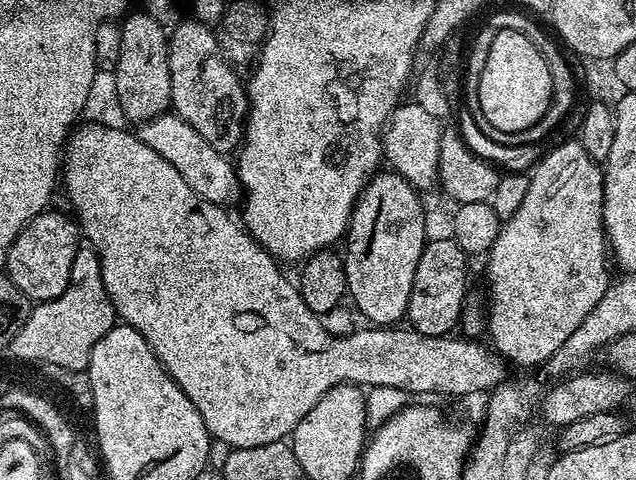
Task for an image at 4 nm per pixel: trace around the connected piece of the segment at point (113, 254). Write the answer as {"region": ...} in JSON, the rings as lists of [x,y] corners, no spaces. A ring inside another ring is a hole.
{"region":[[[83,123],[81,126],[75,127],[73,131],[69,133],[66,141],[66,147],[64,149],[64,167],[60,172],[60,180],[64,185],[66,183],[66,196],[70,199],[70,204],[74,207],[73,215],[76,217],[76,223],[80,229],[81,235],[84,237],[85,243],[89,247],[94,248],[98,252],[100,258],[100,266],[102,267],[102,277],[104,278],[104,290],[108,290],[108,298],[112,302],[114,307],[115,317],[121,323],[132,326],[132,330],[139,332],[144,338],[144,342],[148,342],[148,346],[152,346],[152,354],[156,354],[156,358],[164,366],[164,370],[169,374],[176,382],[176,386],[180,386],[180,390],[184,390],[184,394],[188,394],[188,402],[192,402],[192,406],[196,406],[196,410],[200,410],[200,418],[204,418],[204,426],[209,430],[211,437],[215,441],[218,440],[222,444],[227,444],[227,449],[233,450],[236,448],[247,448],[248,446],[264,446],[268,442],[276,442],[277,440],[286,440],[287,437],[293,433],[294,428],[300,422],[300,418],[304,418],[304,414],[308,414],[308,410],[312,410],[312,406],[316,406],[316,402],[320,402],[320,398],[324,394],[328,394],[328,390],[332,390],[332,386],[337,384],[357,384],[359,386],[365,386],[367,389],[372,388],[395,388],[396,390],[404,390],[407,394],[414,394],[414,392],[431,392],[434,396],[474,396],[477,392],[483,392],[483,394],[489,394],[494,391],[495,388],[500,384],[507,383],[508,376],[506,376],[506,368],[508,369],[507,361],[503,360],[497,352],[494,351],[493,347],[487,346],[485,343],[477,344],[477,339],[474,338],[461,338],[457,340],[457,335],[451,334],[449,336],[425,336],[419,332],[414,331],[409,326],[374,326],[359,330],[355,330],[350,333],[349,336],[333,336],[331,332],[326,332],[320,317],[315,314],[312,310],[308,310],[308,306],[304,306],[304,298],[298,292],[298,285],[293,279],[290,280],[281,272],[279,261],[275,257],[271,256],[265,248],[260,247],[253,236],[246,231],[245,227],[237,219],[234,220],[229,216],[227,209],[221,204],[213,204],[210,201],[206,201],[196,194],[195,190],[192,190],[188,183],[184,182],[184,178],[181,177],[176,167],[172,166],[171,162],[168,162],[168,158],[162,158],[160,154],[156,154],[152,150],[151,146],[146,145],[138,134],[128,132],[125,127],[112,129],[106,128],[103,125],[94,123]]]}

